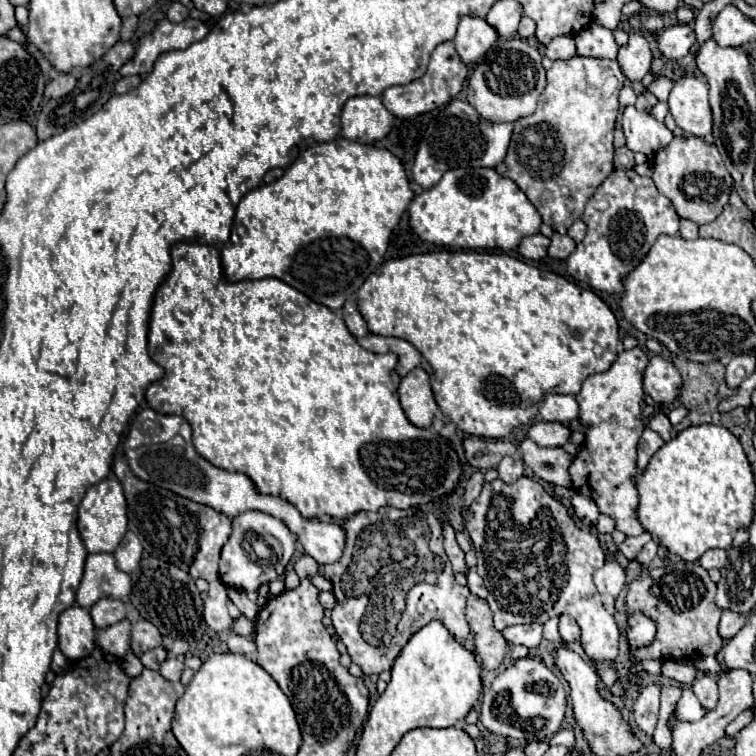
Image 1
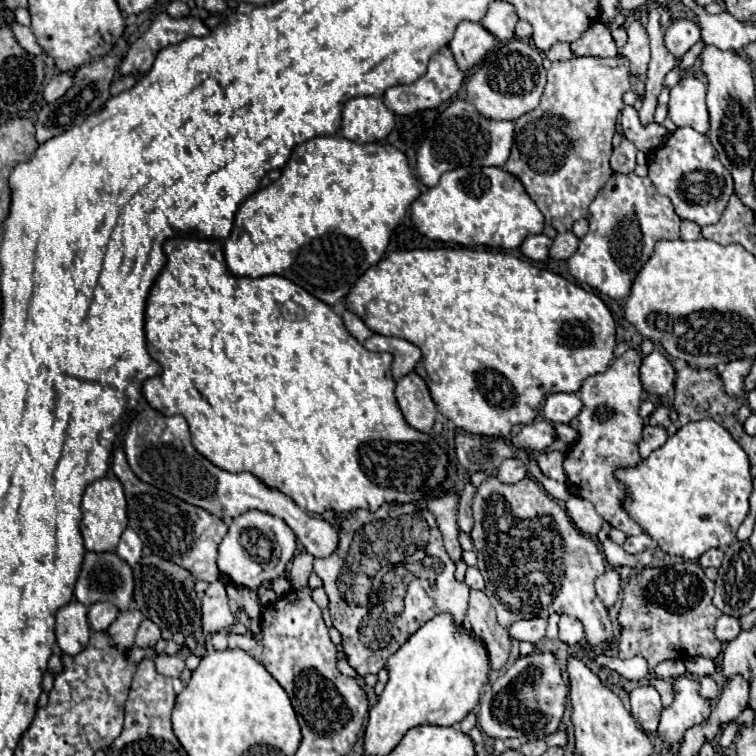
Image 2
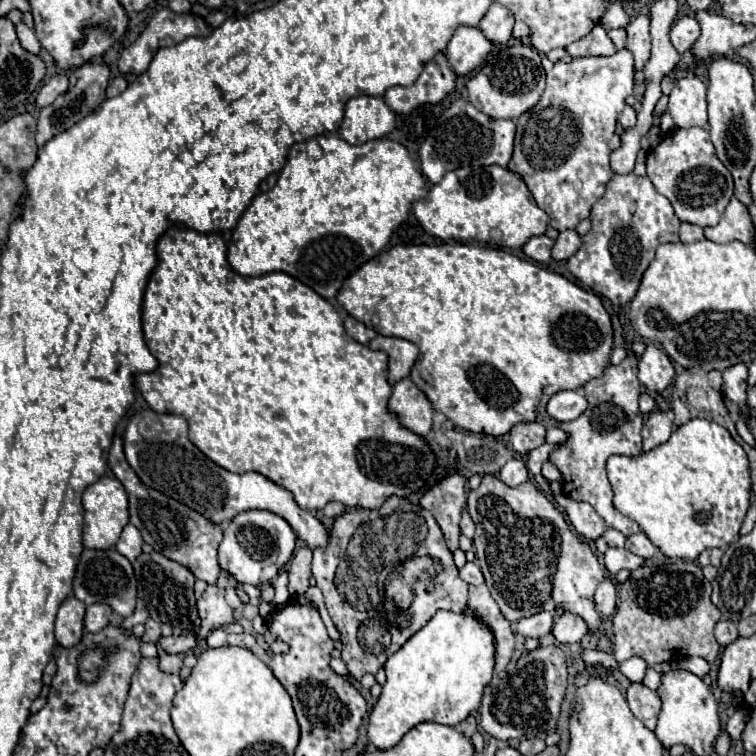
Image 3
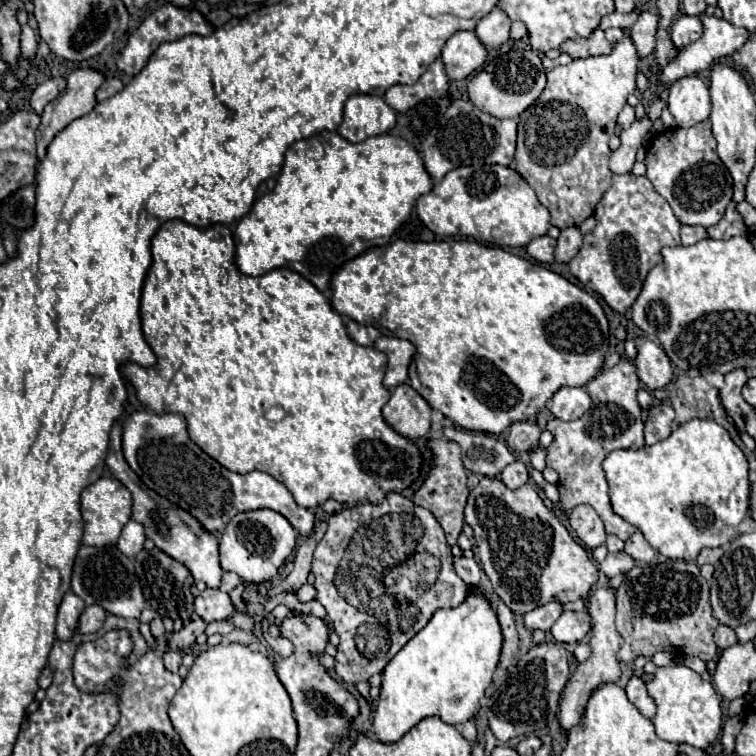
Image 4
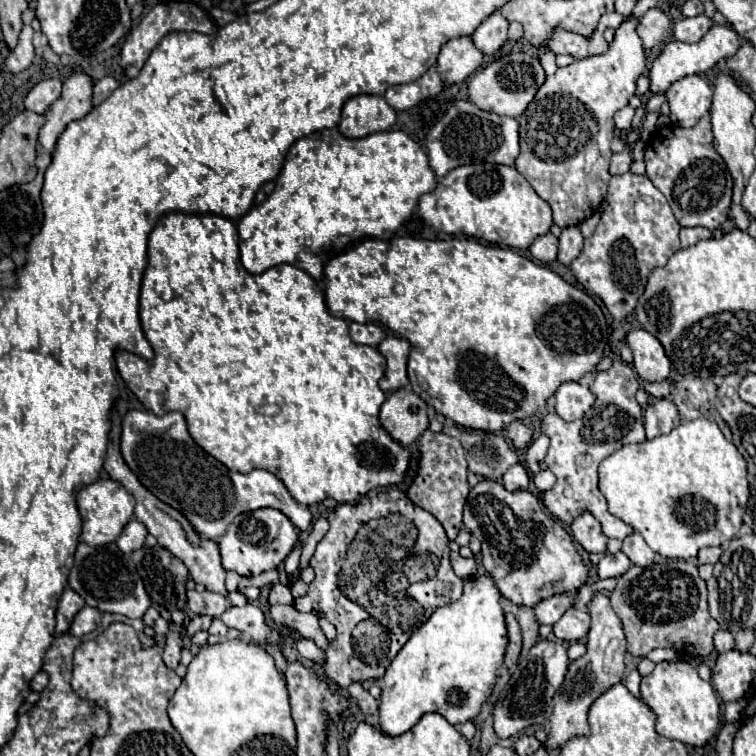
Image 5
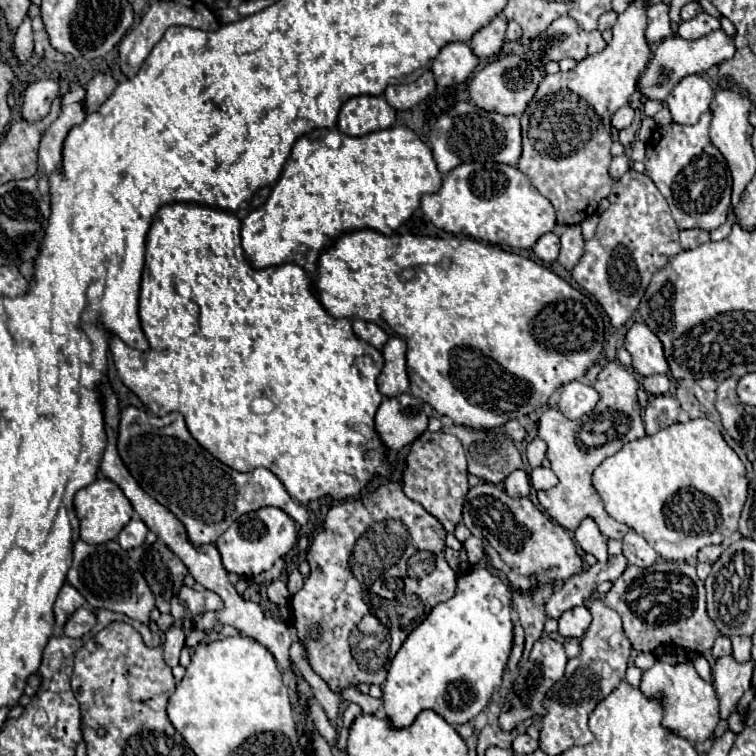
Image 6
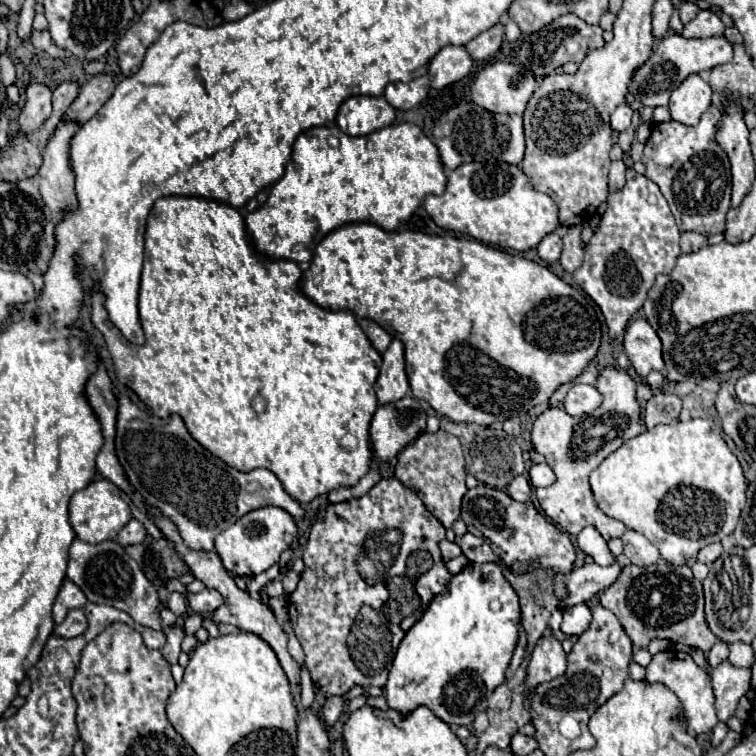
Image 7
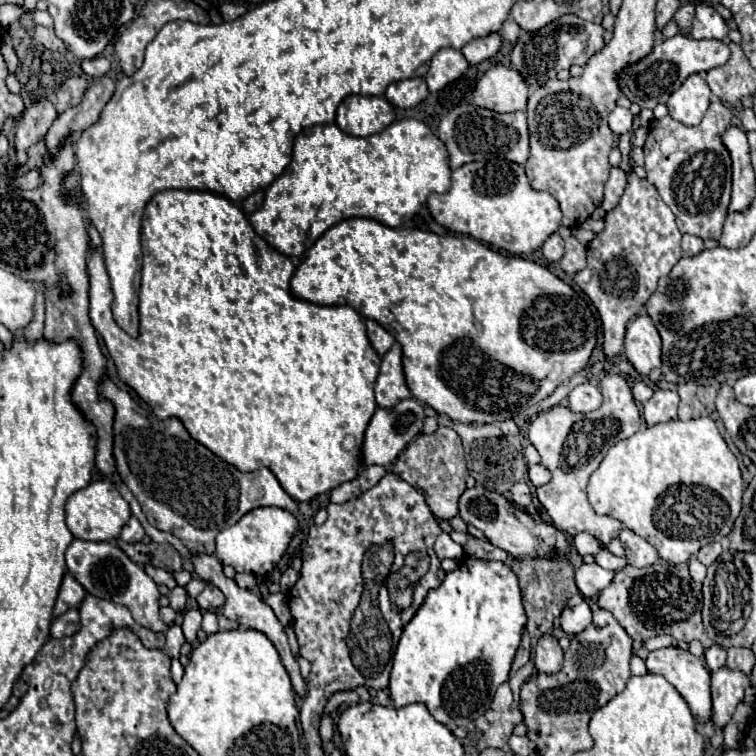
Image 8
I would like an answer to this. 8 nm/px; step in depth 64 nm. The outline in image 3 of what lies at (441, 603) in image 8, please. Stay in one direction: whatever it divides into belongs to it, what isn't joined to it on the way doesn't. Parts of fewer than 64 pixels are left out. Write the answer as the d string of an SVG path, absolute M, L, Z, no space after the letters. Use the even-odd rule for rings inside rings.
M436 612L394 656L388 658L386 684L370 712L368 746L376 750L394 748L402 736L422 722L456 726L480 708L484 686L494 672L492 632L470 614Z

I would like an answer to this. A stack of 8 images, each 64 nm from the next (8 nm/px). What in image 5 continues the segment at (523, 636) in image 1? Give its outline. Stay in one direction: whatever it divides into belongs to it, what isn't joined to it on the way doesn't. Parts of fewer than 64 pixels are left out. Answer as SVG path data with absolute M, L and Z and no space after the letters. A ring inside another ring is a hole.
M560 594L560 596L552 596L548 600L542 600L540 604L534 606L534 614L538 624L556 624L560 620L560 616L574 604L574 594Z

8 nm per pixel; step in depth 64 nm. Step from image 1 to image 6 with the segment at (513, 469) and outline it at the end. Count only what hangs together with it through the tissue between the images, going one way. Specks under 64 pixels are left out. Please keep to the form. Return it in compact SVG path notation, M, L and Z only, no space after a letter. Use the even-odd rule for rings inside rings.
M514 470L506 480L504 480L504 490L510 496L528 496L530 494L530 480L526 470Z

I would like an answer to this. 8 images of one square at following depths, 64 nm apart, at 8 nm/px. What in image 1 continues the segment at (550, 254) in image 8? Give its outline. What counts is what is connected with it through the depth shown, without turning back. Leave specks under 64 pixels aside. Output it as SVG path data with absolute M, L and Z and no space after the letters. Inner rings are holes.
M542 234L526 236L526 238L522 238L522 242L518 246L518 252L528 260L542 260L546 256L548 244L550 244L550 240Z

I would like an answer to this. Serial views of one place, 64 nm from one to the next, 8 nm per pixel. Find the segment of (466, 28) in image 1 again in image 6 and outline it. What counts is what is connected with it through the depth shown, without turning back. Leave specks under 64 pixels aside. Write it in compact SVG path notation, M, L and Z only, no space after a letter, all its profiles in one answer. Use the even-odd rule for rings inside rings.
M450 42L432 62L432 72L438 76L438 86L452 86L464 82L476 66L478 56L468 42Z

